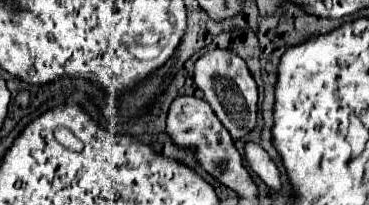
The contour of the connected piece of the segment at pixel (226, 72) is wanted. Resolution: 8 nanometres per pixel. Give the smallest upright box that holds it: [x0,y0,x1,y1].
[195,48,259,140]

